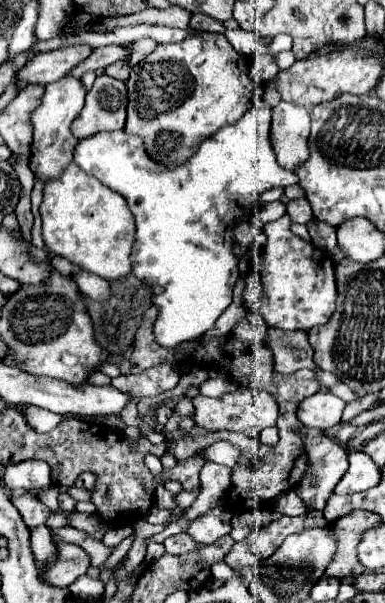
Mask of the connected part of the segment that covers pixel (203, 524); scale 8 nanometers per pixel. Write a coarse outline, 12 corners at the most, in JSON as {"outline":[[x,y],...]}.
{"outline":[[218,506],[196,518],[188,534],[212,544],[230,534],[232,514]]}

